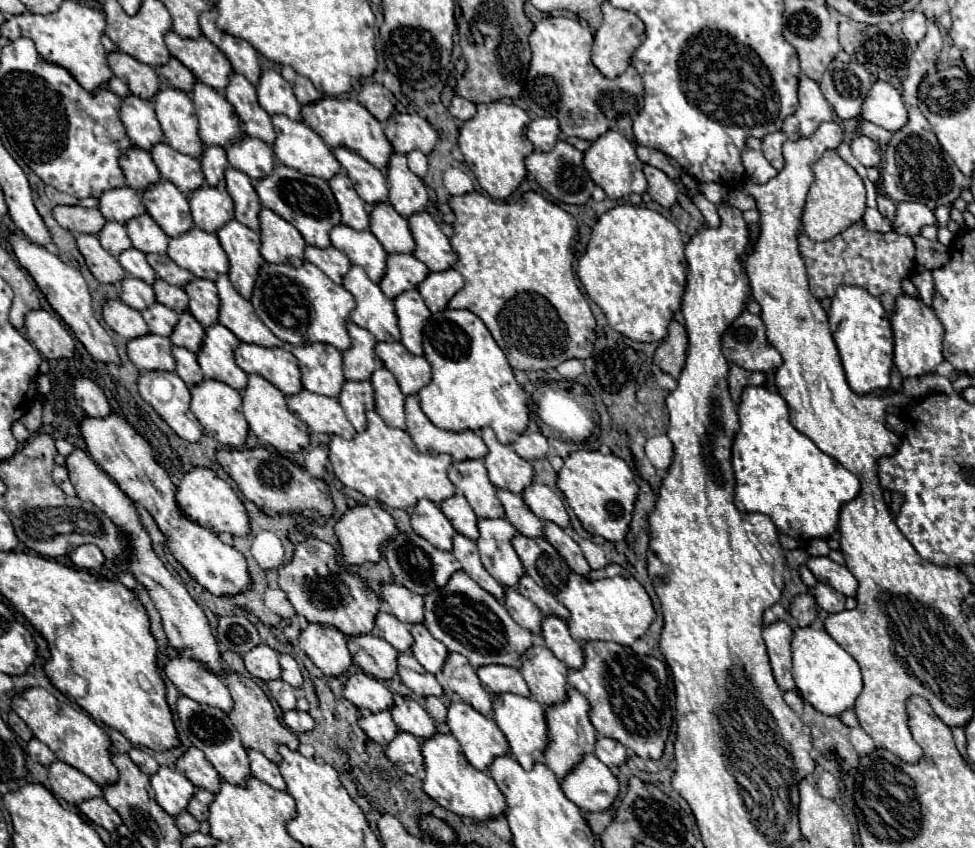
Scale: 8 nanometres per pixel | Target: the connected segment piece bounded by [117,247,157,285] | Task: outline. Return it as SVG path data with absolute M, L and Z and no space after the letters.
M129 247L129 249L121 251L117 259L119 259L121 267L123 267L129 275L133 275L133 277L137 277L137 279L143 279L143 281L149 283L149 285L157 279L157 275L153 273L151 265L145 261L145 255L143 255L139 249Z

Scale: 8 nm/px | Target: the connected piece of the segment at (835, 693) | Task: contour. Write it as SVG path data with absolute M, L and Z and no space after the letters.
M795 629L793 633L793 679L803 701L813 705L823 715L839 717L845 709L853 709L855 699L863 689L863 677L857 661L839 647L823 629Z

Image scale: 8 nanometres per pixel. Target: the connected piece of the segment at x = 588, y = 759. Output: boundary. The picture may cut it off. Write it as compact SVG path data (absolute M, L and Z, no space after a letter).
M589 753L561 779L561 789L579 809L603 811L615 801L619 783L609 767Z

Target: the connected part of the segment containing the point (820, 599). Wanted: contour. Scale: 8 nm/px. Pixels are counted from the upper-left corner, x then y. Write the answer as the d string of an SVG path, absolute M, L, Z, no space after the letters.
M817 583L813 587L813 595L815 595L815 601L821 609L825 609L827 613L837 613L841 609L845 609L845 595L835 591L833 587L825 585L825 583Z

